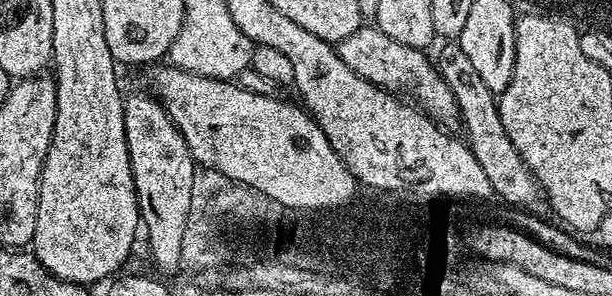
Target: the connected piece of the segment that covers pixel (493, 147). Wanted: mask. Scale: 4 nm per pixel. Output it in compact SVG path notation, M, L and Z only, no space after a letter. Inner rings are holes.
M449 41L446 42L446 45L441 54L438 55L437 61L435 57L435 67L440 71L442 79L450 87L452 94L455 95L458 114L461 118L462 126L465 125L467 135L465 134L467 144L471 149L472 153L479 160L479 165L483 168L483 171L486 172L487 177L491 181L491 185L494 189L494 192L502 199L506 204L515 206L515 207L525 207L533 202L536 197L539 197L539 186L537 182L533 179L533 174L530 172L529 168L526 167L525 161L519 155L515 145L510 139L510 136L507 135L506 128L503 127L502 117L498 113L497 107L497 97L487 84L482 80L480 74L476 72L474 64L470 62L469 58L463 49L458 45L458 42Z

